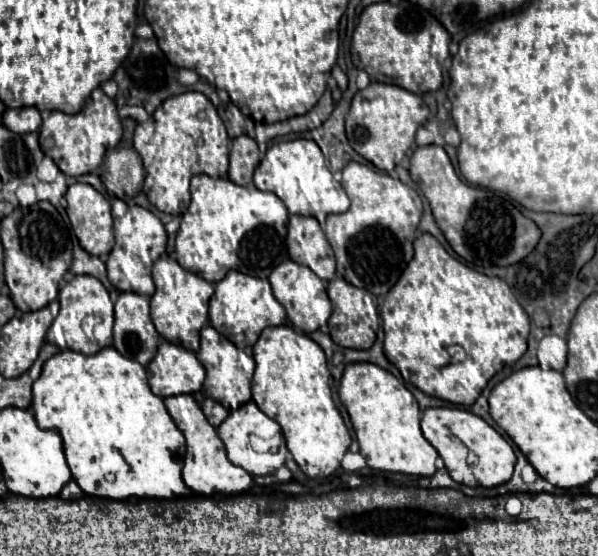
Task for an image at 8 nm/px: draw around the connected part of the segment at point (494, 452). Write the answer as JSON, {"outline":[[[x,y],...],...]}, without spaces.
{"outline":[[[430,407],[422,415],[422,433],[438,451],[456,483],[468,487],[498,487],[510,481],[516,455],[510,443],[482,417],[458,407]]]}

